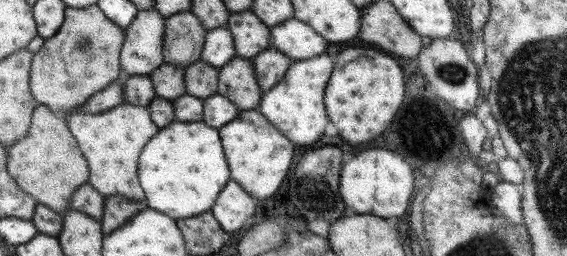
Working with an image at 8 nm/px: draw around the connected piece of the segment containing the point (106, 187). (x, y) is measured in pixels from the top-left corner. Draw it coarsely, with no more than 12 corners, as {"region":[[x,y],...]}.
{"region":[[122,101],[66,117],[103,195],[141,201],[137,161],[157,133]]}

